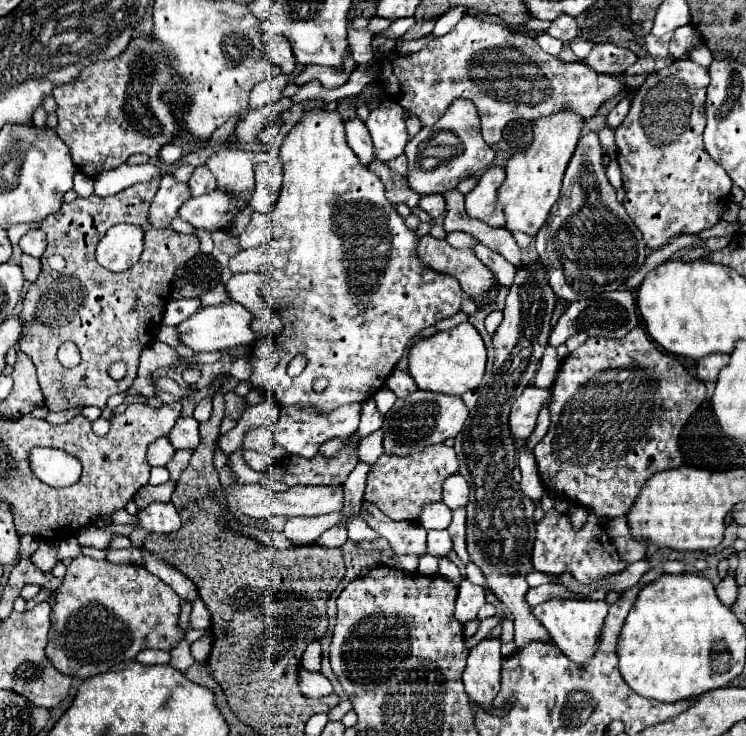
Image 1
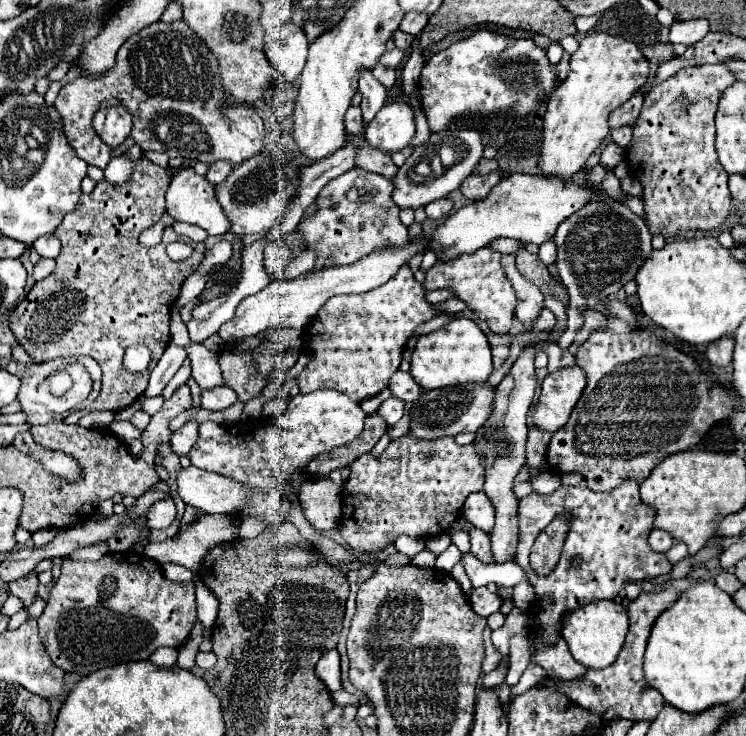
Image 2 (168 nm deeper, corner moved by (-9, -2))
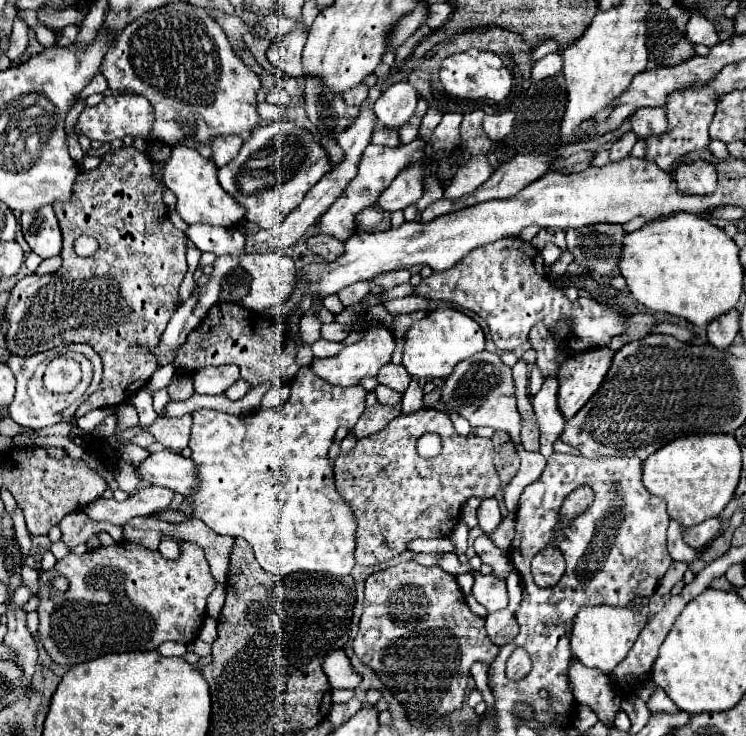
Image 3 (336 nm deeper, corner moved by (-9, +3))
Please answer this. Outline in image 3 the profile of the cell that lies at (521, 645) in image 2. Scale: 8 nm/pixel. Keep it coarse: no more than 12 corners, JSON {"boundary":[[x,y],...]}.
{"boundary":[[518,571],[510,573],[508,611],[514,613],[522,599],[522,579]]}

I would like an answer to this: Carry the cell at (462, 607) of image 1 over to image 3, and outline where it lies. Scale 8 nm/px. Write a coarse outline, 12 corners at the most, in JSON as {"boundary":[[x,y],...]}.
{"boundary":[[476,575],[472,593],[490,613],[508,605],[506,583]]}

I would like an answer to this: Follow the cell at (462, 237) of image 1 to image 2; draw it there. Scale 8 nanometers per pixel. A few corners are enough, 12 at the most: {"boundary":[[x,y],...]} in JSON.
{"boundary":[[494,240],[490,248],[500,254],[516,254],[526,246],[522,240]]}

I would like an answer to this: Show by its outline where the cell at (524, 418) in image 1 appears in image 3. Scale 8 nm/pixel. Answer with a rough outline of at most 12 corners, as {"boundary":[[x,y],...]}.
{"boundary":[[610,349],[572,355],[558,371],[558,409],[574,417],[600,387]]}

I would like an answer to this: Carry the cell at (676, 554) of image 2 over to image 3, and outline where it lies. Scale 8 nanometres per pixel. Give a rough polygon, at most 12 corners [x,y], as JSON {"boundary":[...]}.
{"boundary":[[710,517],[684,531],[690,547],[702,549],[722,529],[720,517]]}

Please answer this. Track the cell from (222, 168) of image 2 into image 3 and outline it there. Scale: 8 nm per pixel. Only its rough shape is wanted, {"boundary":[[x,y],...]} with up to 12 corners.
{"boundary":[[222,135],[212,143],[216,167],[228,165],[242,147],[242,137]]}

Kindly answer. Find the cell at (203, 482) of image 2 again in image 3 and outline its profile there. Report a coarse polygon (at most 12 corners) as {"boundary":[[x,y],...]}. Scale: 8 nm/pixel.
{"boundary":[[168,449],[138,467],[140,479],[186,499],[200,487],[194,461]]}

